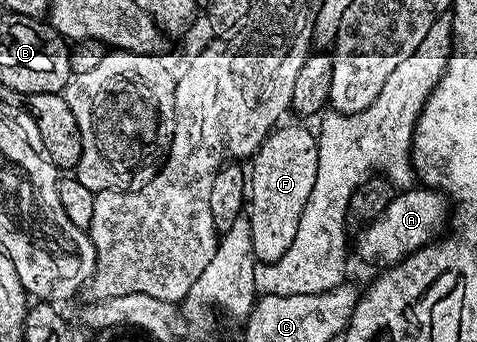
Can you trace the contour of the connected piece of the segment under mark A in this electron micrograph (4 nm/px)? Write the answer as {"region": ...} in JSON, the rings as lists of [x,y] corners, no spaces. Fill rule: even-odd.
{"region":[[[411,186],[399,191],[387,209],[361,231],[362,249],[358,252],[359,258],[371,264],[374,270],[394,268],[401,260],[408,259],[413,252],[437,241],[445,233],[442,231],[448,228],[446,204],[447,197],[433,188]]]}

